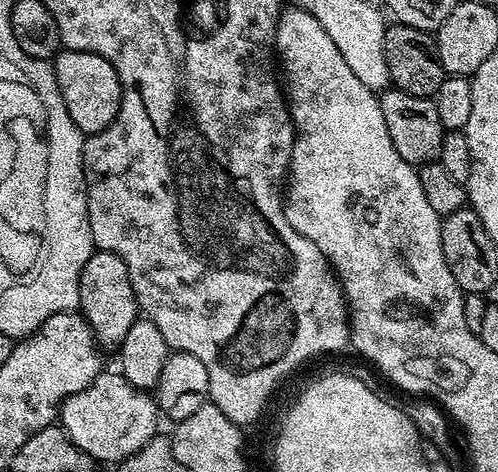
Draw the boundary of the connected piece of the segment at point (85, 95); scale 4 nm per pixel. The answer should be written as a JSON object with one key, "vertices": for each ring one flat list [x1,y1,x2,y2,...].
{"vertices":[[68,50,57,52,51,63,59,94,63,94,63,106,67,106,67,114,71,114,71,122,75,122,85,136,107,130,107,126,115,122,121,105,121,83,119,74,115,74,115,66,111,66,107,58,99,58,99,54]]}

